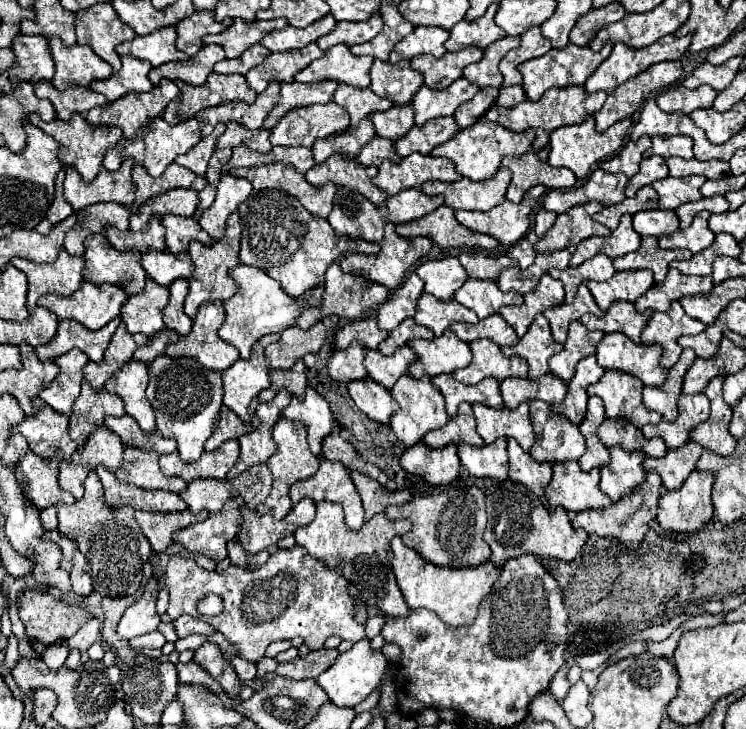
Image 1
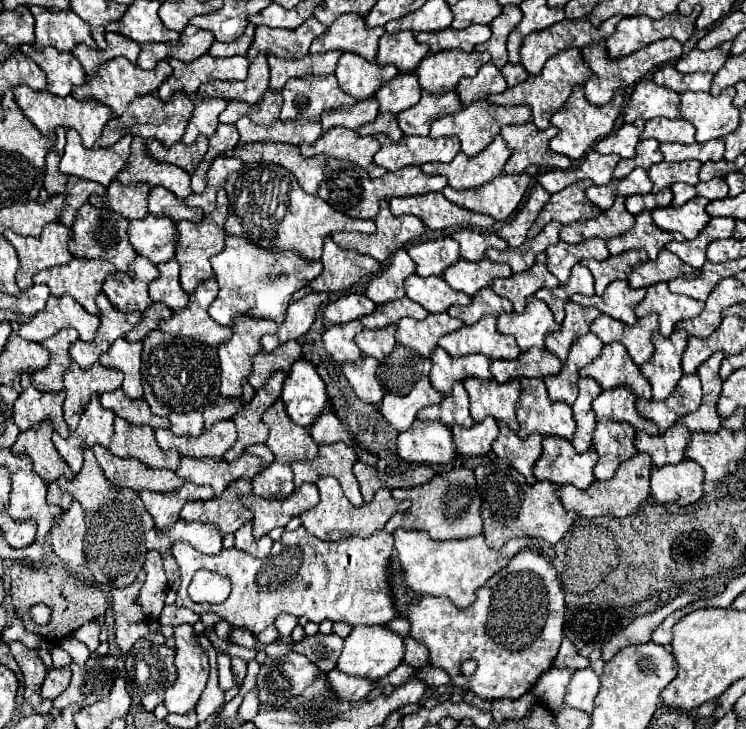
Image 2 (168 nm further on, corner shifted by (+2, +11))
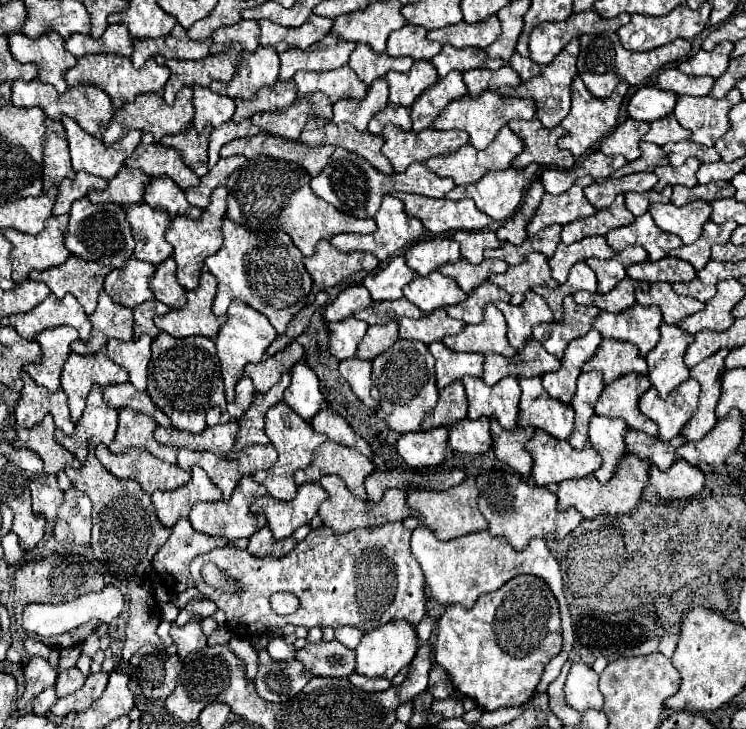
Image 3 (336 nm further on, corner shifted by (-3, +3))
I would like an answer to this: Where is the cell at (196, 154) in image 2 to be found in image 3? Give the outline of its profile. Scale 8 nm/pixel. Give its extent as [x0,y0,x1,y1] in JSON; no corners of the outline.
[161,125,211,177]

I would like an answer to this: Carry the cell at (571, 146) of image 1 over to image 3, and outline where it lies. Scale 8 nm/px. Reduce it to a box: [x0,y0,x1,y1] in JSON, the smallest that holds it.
[559,75,621,157]

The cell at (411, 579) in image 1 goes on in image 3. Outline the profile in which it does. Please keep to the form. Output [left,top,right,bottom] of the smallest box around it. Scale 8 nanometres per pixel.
[411,527,569,617]

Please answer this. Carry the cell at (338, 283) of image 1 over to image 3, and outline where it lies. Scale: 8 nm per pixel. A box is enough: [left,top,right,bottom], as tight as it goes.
[303,239,379,299]

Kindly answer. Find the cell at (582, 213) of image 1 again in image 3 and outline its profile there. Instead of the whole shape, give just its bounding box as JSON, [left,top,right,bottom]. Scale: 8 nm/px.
[527,177,595,233]

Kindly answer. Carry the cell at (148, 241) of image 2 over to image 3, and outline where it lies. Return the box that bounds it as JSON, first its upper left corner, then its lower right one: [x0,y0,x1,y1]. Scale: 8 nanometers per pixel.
[125,203,173,265]

